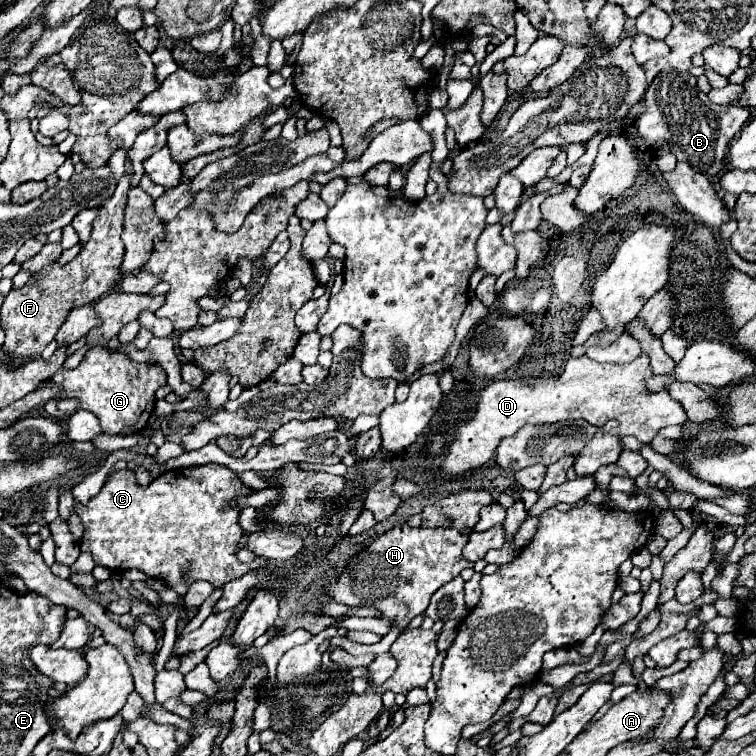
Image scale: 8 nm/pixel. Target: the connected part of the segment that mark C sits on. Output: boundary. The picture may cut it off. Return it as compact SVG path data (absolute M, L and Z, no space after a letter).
M219 464L169 470L155 478L147 488L137 484L131 470L119 470L101 488L101 492L89 500L89 504L75 506L75 512L85 526L81 550L93 552L95 564L105 566L111 572L125 572L131 568L143 570L149 578L163 580L179 596L185 596L189 586L197 580L207 580L215 590L221 590L227 582L269 564L267 558L255 558L249 564L237 560L241 540L239 498L249 494L251 490L239 480L239 476Z

